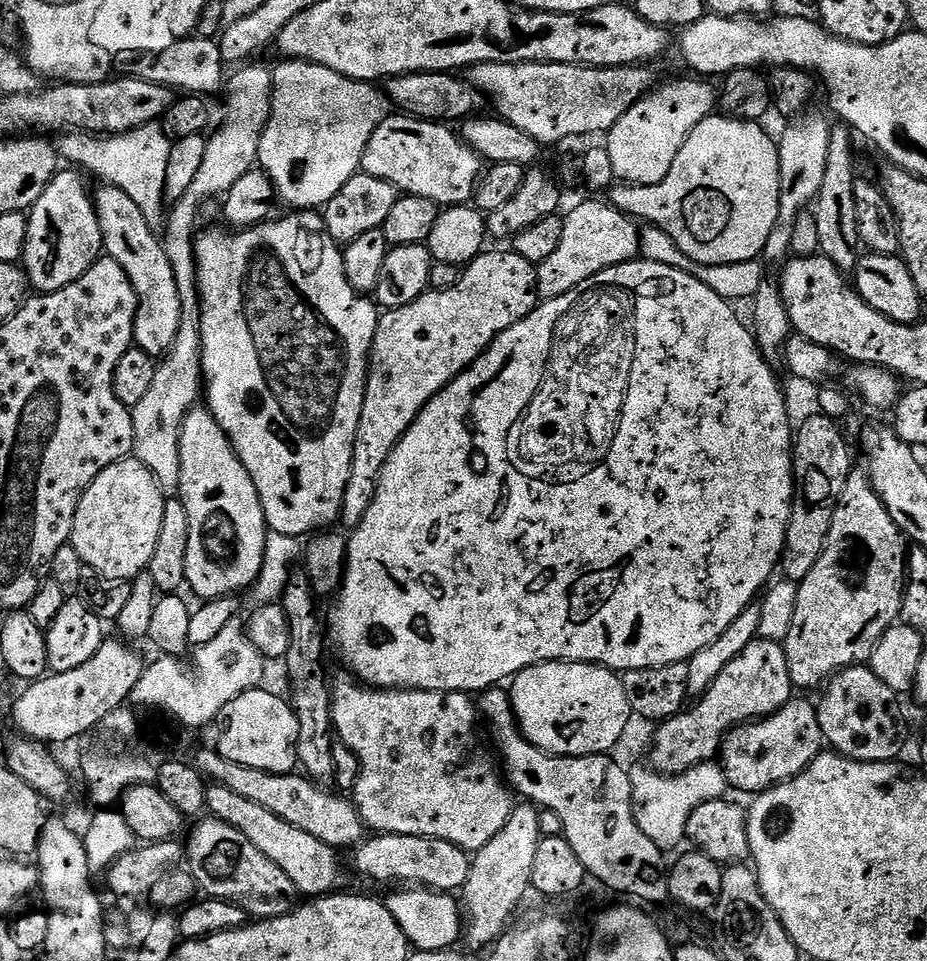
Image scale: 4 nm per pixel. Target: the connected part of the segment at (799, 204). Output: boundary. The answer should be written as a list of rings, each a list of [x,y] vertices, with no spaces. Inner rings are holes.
[[[805,113],[795,119],[798,121],[790,125],[778,138],[780,222],[774,226],[764,247],[762,256],[765,261],[780,259],[783,261],[789,255],[793,221],[796,220],[801,210],[807,209],[804,208],[807,204],[809,207],[816,200],[819,188],[822,186],[831,125],[826,122],[824,117],[810,113]]]

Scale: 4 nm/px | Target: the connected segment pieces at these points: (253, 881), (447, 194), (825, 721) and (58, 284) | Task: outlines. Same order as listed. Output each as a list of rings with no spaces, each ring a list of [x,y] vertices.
[[[215,818],[195,821],[186,843],[186,868],[205,897],[233,904],[249,917],[273,920],[293,911],[298,900],[296,887],[266,854],[254,850],[234,826]]]
[[[390,114],[371,135],[361,171],[388,181],[401,193],[430,198],[438,206],[464,206],[475,197],[482,174],[480,156],[447,125],[407,114]]]
[[[867,667],[845,668],[827,681],[824,697],[814,712],[829,749],[850,760],[878,764],[892,762],[900,752],[900,728],[892,713],[894,693]]]
[[[76,170],[57,171],[56,177],[49,182],[42,198],[32,205],[27,213],[28,233],[26,234],[26,246],[24,247],[24,259],[22,261],[22,271],[26,277],[27,283],[36,287],[37,293],[57,292],[66,286],[70,286],[90,266],[96,263],[102,255],[104,248],[104,239],[100,229],[100,220],[96,216],[96,205],[90,192],[84,189],[85,177]]]

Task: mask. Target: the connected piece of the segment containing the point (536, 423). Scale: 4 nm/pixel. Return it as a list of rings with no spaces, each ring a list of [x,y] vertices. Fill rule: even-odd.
[[[591,280],[582,282],[577,288],[572,288],[569,293],[572,295],[572,304],[568,304],[568,308],[564,308],[564,313],[554,322],[554,338],[552,339],[552,356],[548,359],[548,367],[544,370],[544,381],[540,384],[540,389],[536,392],[536,397],[530,402],[530,406],[526,409],[523,416],[520,418],[518,430],[512,431],[508,435],[508,463],[512,465],[512,469],[518,474],[522,474],[522,478],[526,478],[526,482],[546,482],[547,484],[580,484],[580,480],[588,480],[588,476],[596,476],[596,472],[600,472],[600,468],[608,465],[608,460],[612,460],[612,451],[616,448],[616,440],[620,440],[618,434],[618,426],[622,418],[622,410],[624,409],[624,399],[628,393],[630,386],[630,370],[634,370],[634,358],[638,354],[638,326],[636,323],[640,321],[640,296],[632,288],[627,288],[625,284],[595,284]]]

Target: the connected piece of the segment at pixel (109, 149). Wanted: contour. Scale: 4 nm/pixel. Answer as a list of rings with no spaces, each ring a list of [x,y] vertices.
[[[159,123],[147,124],[133,132],[123,132],[117,136],[97,136],[76,130],[64,138],[64,141],[59,141],[58,152],[63,159],[65,156],[72,163],[69,165],[73,169],[93,172],[100,182],[112,184],[118,190],[130,194],[130,198],[137,204],[138,210],[146,214],[148,221],[156,222],[160,216],[160,207],[165,207],[166,204],[166,166],[173,146],[173,141],[164,133]]]

